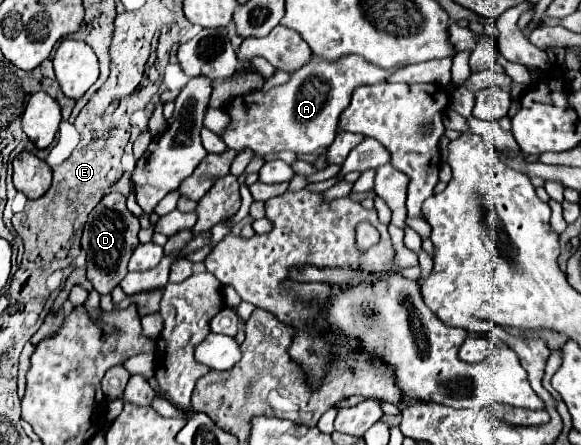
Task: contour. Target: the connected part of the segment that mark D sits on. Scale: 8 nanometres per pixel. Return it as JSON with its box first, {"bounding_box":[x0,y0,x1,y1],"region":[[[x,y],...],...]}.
{"bounding_box":[81,194,141,294],"region":[[[107,194],[97,206],[95,210],[89,214],[89,222],[85,224],[85,230],[83,230],[83,238],[81,238],[81,246],[87,254],[87,278],[89,282],[93,284],[93,288],[99,292],[99,294],[111,294],[111,290],[125,278],[127,274],[127,262],[135,250],[135,246],[139,244],[139,234],[141,226],[139,226],[139,220],[127,210],[125,206],[125,196],[123,194]]]}

